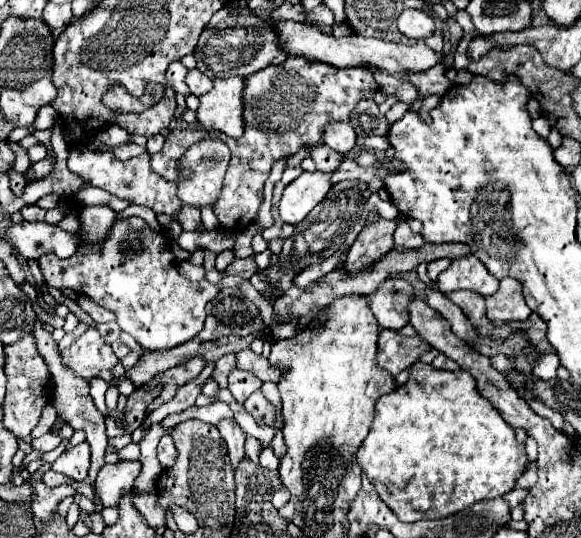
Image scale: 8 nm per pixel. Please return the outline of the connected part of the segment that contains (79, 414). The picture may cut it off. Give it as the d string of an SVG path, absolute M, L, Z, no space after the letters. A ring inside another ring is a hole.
M37 318L35 320L35 328L33 328L33 336L37 342L37 350L39 354L45 358L49 370L51 370L51 378L53 378L53 404L57 410L57 416L63 418L73 430L85 430L87 434L87 442L91 446L91 468L89 468L89 476L87 482L95 482L97 472L101 470L103 456L105 456L105 448L107 448L107 434L105 434L105 416L97 410L97 406L93 404L93 398L89 396L89 382L83 382L83 378L75 378L75 374L71 374L71 370L67 370L67 366L63 366L63 360L59 358L59 346L57 342L51 338L51 332L45 330L45 324Z

